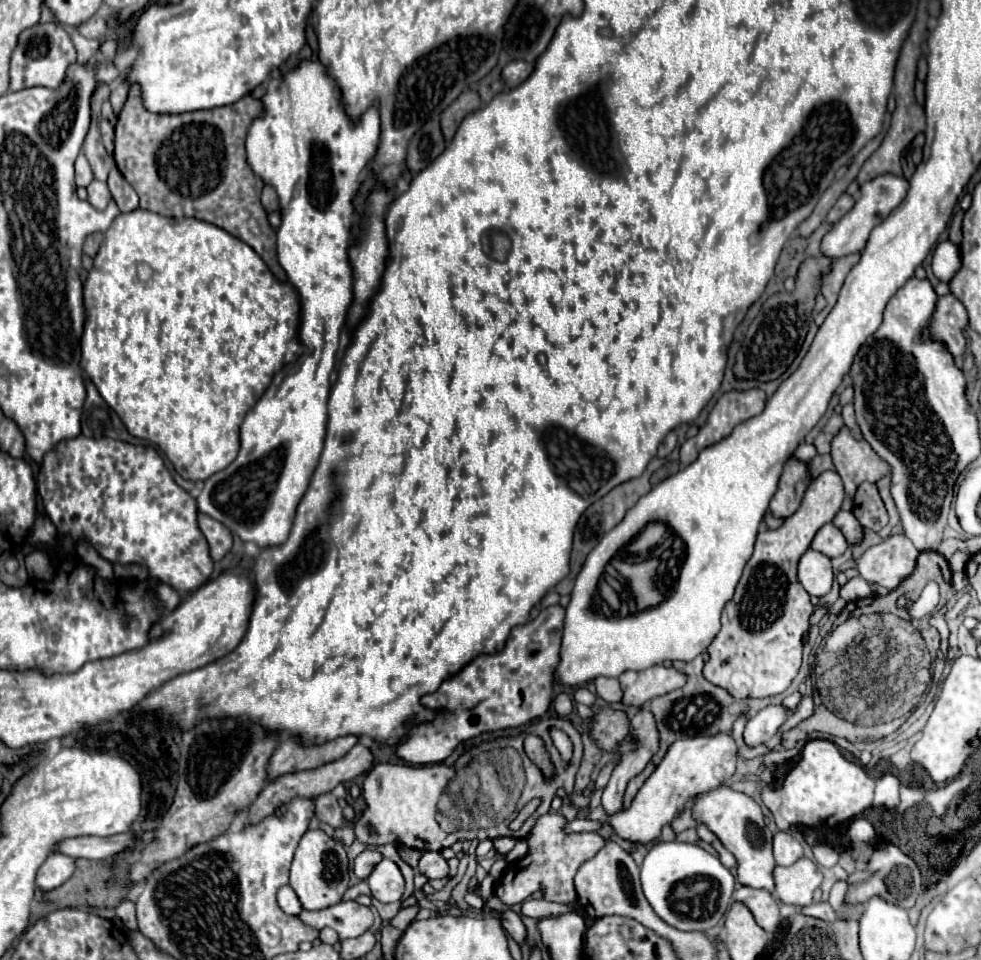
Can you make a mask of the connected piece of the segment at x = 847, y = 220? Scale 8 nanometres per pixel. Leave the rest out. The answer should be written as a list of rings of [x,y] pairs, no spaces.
[[[893,173],[877,175],[875,179],[863,183],[861,189],[859,189],[859,197],[857,197],[855,207],[841,221],[837,221],[831,227],[831,231],[823,237],[823,241],[821,241],[821,253],[827,255],[827,257],[833,257],[833,259],[839,259],[839,257],[863,251],[865,249],[863,235],[865,235],[865,241],[867,241],[871,229],[877,223],[881,223],[903,201],[907,189],[909,189],[909,181],[905,177],[899,177],[899,175],[893,175]]]

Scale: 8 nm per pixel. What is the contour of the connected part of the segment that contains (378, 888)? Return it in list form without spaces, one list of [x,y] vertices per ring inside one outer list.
[[[383,859],[379,865],[375,865],[371,875],[367,877],[367,885],[371,889],[371,895],[381,903],[399,901],[405,889],[403,875],[391,859]]]

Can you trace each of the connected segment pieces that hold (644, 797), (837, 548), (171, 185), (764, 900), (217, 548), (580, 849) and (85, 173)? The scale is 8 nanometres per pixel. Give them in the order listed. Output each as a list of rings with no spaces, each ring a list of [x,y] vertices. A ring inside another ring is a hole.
[[[725,731],[717,733],[715,737],[679,739],[667,749],[663,761],[643,783],[629,809],[625,809],[623,813],[609,815],[605,821],[575,819],[569,823],[569,831],[597,831],[599,825],[607,823],[615,829],[617,835],[621,835],[631,843],[651,843],[661,835],[661,827],[671,823],[687,807],[693,795],[711,791],[713,787],[719,787],[727,779],[731,779],[735,773],[735,761],[737,761],[737,743]]]
[[[833,523],[823,525],[817,531],[817,535],[815,535],[813,543],[811,543],[811,549],[819,551],[819,553],[823,553],[827,557],[839,557],[839,555],[843,555],[847,547],[849,547],[847,539],[843,537],[843,533]]]
[[[133,83],[115,125],[115,163],[121,175],[137,191],[141,209],[165,217],[185,215],[213,223],[249,243],[261,255],[261,259],[265,259],[273,275],[279,281],[287,281],[275,253],[275,231],[271,229],[267,213],[259,201],[265,183],[251,171],[245,157],[247,131],[261,115],[263,103],[251,95],[241,97],[233,105],[209,111],[191,111],[179,115],[151,113],[143,107],[139,85]],[[229,157],[235,161],[231,167],[227,165]],[[201,167],[207,171],[199,179],[195,173]]]
[[[741,887],[733,893],[735,901],[743,901],[755,921],[767,931],[773,933],[777,929],[777,925],[781,923],[781,915],[779,915],[779,901],[765,889],[753,889],[753,887]]]
[[[199,513],[199,527],[201,527],[203,535],[209,541],[213,561],[221,561],[229,553],[229,549],[233,545],[231,531],[223,523],[217,523],[209,515],[201,515],[201,513]]]
[[[559,813],[543,815],[533,827],[531,837],[527,837],[529,853],[511,863],[507,873],[497,883],[497,897],[505,905],[513,905],[513,895],[531,895],[535,891],[543,893],[543,899],[555,903],[571,903],[577,893],[573,887],[573,877],[577,869],[593,859],[601,847],[605,847],[605,839],[599,833],[565,833],[567,819]]]
[[[81,153],[81,155],[77,157],[77,161],[75,161],[75,183],[77,183],[79,187],[87,187],[91,181],[93,181],[93,171],[91,171],[85,155]]]

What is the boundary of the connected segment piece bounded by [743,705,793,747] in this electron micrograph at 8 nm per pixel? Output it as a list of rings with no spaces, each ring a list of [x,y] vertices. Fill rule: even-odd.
[[[783,705],[765,707],[755,717],[751,717],[749,723],[745,725],[745,733],[743,733],[745,745],[757,747],[757,745],[769,741],[777,733],[777,729],[783,725],[783,721],[791,715],[793,715],[793,711],[787,711]]]

